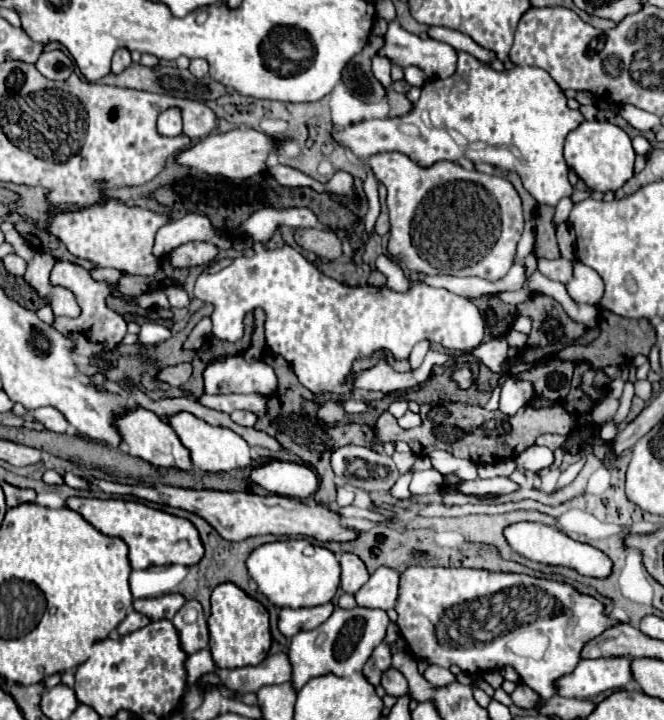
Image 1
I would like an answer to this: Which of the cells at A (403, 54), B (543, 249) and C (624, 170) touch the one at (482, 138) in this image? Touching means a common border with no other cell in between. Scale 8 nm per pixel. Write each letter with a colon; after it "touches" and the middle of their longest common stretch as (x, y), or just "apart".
A: touches (449, 75)
B: touches (546, 204)
C: touches (564, 142)

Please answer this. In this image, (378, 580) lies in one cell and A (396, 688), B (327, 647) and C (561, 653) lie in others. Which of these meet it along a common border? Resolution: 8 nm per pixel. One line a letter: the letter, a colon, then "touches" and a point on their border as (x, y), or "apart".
A: apart
B: touches (372, 607)
C: touches (398, 590)

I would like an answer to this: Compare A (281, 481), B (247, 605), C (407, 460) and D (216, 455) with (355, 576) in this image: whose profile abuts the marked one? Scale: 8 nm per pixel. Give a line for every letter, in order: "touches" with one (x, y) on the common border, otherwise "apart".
A: apart
B: apart
C: apart
D: apart

